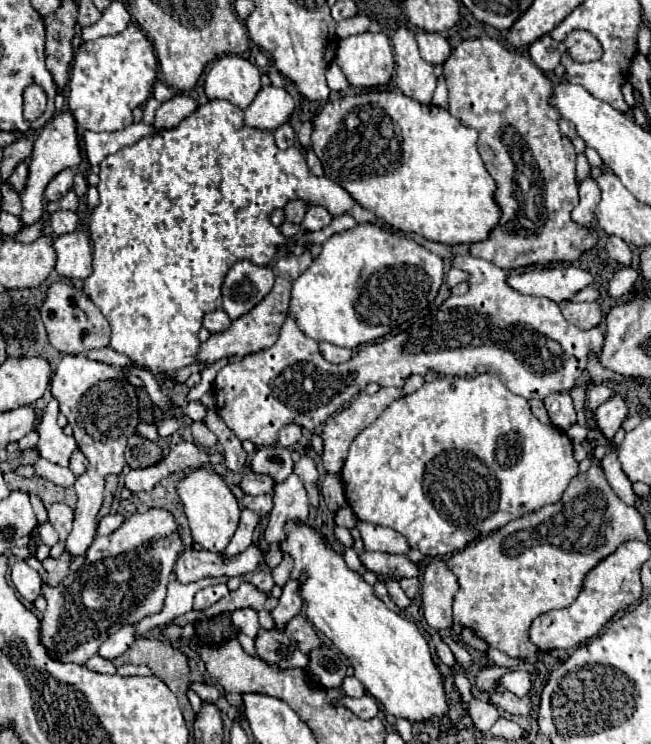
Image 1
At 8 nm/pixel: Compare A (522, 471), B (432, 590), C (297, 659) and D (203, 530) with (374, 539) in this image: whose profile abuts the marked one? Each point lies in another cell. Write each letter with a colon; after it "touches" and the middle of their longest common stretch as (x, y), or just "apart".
A: touches (390, 527)
B: apart
C: apart
D: apart

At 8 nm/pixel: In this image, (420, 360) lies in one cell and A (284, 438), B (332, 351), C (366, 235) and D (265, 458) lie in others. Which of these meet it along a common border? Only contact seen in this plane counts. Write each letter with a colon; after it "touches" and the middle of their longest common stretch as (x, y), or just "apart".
A: touches (284, 426)
B: touches (332, 362)
C: touches (301, 330)
D: touches (266, 446)

